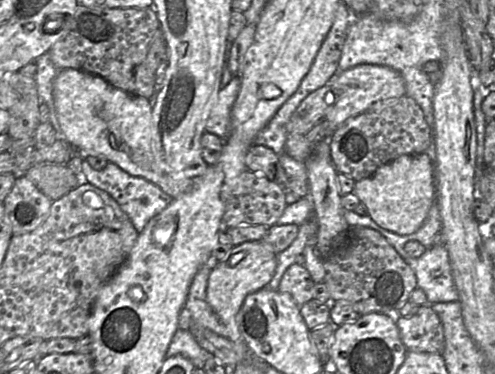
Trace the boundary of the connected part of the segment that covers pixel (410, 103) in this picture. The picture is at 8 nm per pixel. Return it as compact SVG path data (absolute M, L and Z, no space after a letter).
M402 96L379 110L361 113L336 127L329 138L333 165L354 181L368 178L382 165L401 155L420 154L431 144L431 128L417 102Z

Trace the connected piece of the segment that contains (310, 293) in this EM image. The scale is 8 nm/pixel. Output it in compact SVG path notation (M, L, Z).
M294 263L283 274L278 291L290 294L301 306L314 299L314 285L308 270Z

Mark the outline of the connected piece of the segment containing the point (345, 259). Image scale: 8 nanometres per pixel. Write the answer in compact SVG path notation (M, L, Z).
M362 226L350 227L346 243L329 256L324 256L325 281L331 302L348 303L360 316L368 313L394 315L409 299L411 292L417 287L412 268L397 253L394 247L379 232Z

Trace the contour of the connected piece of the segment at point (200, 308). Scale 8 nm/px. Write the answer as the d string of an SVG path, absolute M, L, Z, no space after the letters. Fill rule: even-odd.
M211 256L194 276L185 304L179 315L179 328L189 330L191 325L202 325L219 336L228 338L228 329L207 301L207 285L211 271L218 261Z

